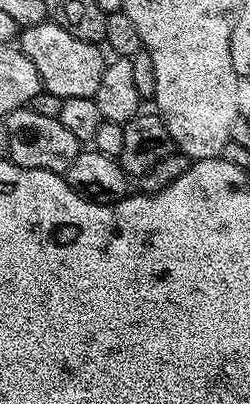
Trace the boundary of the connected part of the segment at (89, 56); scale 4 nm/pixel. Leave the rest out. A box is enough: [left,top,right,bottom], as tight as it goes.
[19,19,107,98]

